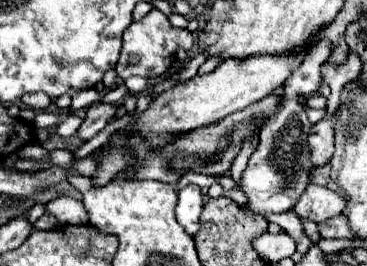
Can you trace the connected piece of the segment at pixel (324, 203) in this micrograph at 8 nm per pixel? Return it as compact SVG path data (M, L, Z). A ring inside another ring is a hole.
M308 184L308 188L300 196L300 200L296 202L294 212L300 218L308 218L318 224L318 222L330 220L332 216L338 216L344 210L344 206L346 206L346 200L342 196L338 196L336 192L332 192L324 186Z

